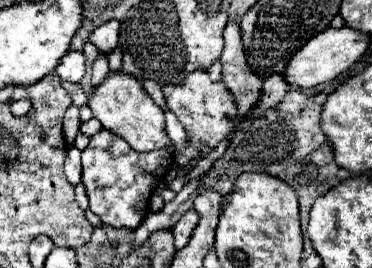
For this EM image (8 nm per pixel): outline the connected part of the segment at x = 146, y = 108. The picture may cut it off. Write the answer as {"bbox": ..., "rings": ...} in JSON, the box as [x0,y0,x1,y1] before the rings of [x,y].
{"bbox":[88,72,172,152],"rings":[[[124,72],[110,74],[98,88],[94,88],[94,96],[88,106],[106,130],[124,138],[136,152],[150,152],[154,148],[172,146],[172,140],[166,134],[166,120],[162,108],[152,102],[152,98],[146,94],[146,90],[138,84],[136,78]]]}

